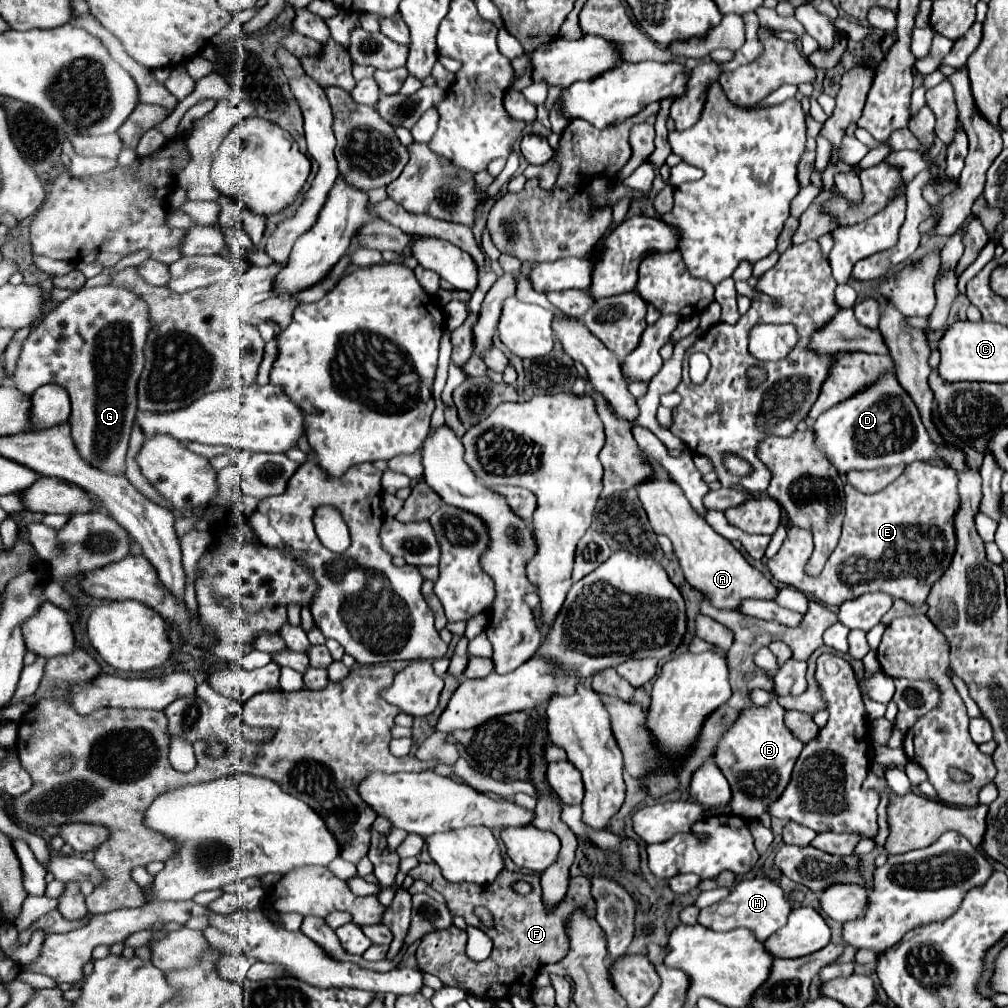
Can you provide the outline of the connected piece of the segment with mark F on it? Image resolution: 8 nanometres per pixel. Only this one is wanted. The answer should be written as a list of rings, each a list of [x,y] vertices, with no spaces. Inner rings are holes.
[[[429,862],[413,868],[409,876],[415,880],[417,878],[425,880],[429,886],[441,892],[447,906],[459,906],[461,910],[459,914],[463,914],[469,924],[477,928],[483,926],[483,932],[493,940],[493,952],[483,962],[475,962],[465,954],[465,930],[459,930],[454,925],[449,930],[437,930],[437,934],[427,934],[417,948],[417,962],[421,970],[435,974],[445,986],[461,988],[477,998],[489,998],[489,1000],[509,1000],[513,996],[529,998],[529,994],[533,994],[537,972],[547,964],[559,962],[569,950],[569,942],[565,936],[567,916],[579,904],[585,904],[585,908],[589,908],[589,914],[595,914],[595,902],[591,896],[591,884],[587,876],[571,878],[569,894],[565,894],[565,898],[557,906],[553,906],[553,910],[549,910],[541,900],[541,886],[537,874],[521,874],[505,870],[501,872],[501,878],[497,878],[497,882],[487,886],[477,886],[469,882],[451,884],[441,876],[439,866],[435,862]],[[517,878],[533,878],[533,892],[529,896],[519,896],[511,890],[511,882]],[[471,906],[487,906],[487,910],[493,914],[493,926],[485,926],[471,912]]]

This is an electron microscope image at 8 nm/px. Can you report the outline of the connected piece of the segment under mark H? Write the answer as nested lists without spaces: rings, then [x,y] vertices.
[[[755,876],[751,880],[741,880],[741,882],[733,884],[731,892],[725,900],[721,900],[709,908],[703,908],[699,912],[697,922],[715,932],[729,932],[733,928],[745,926],[745,928],[753,930],[757,940],[763,942],[773,932],[777,932],[781,926],[785,926],[789,910],[791,910],[791,904],[789,904],[787,896],[783,894],[781,886],[765,876]]]

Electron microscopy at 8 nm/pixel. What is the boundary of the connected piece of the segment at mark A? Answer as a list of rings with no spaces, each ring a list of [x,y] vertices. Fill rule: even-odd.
[[[653,462],[653,468],[655,476],[637,488],[639,500],[647,512],[651,528],[657,534],[665,534],[673,542],[673,552],[681,564],[685,580],[699,590],[703,598],[709,598],[711,606],[725,610],[739,610],[741,602],[747,598],[775,600],[779,588],[773,586],[773,582],[769,582],[757,568],[753,568],[729,540],[719,536],[703,518],[697,516],[683,490],[669,478],[661,464]]]

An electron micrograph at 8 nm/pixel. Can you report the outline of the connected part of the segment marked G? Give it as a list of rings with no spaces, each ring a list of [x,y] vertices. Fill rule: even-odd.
[[[117,284],[81,288],[57,304],[31,328],[31,334],[23,342],[13,374],[15,388],[25,396],[31,396],[39,386],[45,384],[59,384],[69,392],[69,424],[77,450],[91,466],[109,474],[123,474],[125,470],[127,442],[137,412],[137,380],[143,370],[143,346],[151,326],[147,310],[149,308],[135,292]]]

